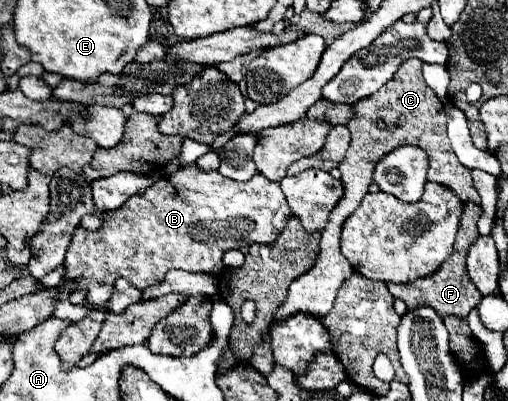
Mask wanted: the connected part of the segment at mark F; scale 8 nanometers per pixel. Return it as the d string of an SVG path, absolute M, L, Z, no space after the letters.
M465 205L461 221L459 221L459 231L457 231L457 237L455 237L451 257L447 261L443 261L443 265L439 265L439 269L435 273L429 273L427 277L421 277L421 279L409 281L409 283L387 283L391 295L397 297L397 299L403 299L409 311L417 309L419 305L425 305L425 307L435 309L439 317L453 315L453 317L465 319L469 315L469 311L475 309L481 301L481 293L475 289L475 285L471 283L471 279L467 277L467 271L465 271L467 251L473 245L473 241L479 237L479 231L477 231L479 215L481 215L481 207Z

